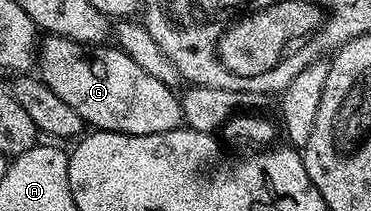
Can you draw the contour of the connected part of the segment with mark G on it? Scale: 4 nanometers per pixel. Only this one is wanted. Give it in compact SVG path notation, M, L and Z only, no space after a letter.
M49 34L41 40L38 49L38 75L57 97L78 111L79 117L91 128L108 133L158 134L183 124L179 96L173 88L155 79L117 46L99 43L93 46L91 55L88 51L83 43Z

